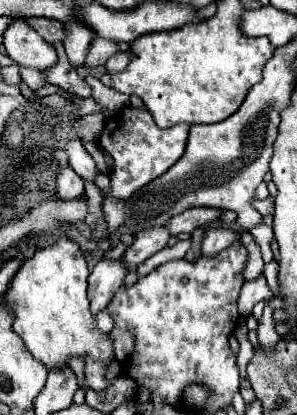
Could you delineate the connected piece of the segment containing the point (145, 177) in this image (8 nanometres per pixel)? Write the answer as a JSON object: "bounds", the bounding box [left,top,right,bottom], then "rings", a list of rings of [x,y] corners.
{"bounds":[98,106,190,200],"rings":[[[126,106],[110,116],[98,140],[100,148],[114,160],[110,170],[110,196],[116,200],[128,200],[136,190],[168,172],[168,168],[182,158],[188,142],[188,132],[190,124],[186,122],[166,130],[158,128],[146,106]]]}

